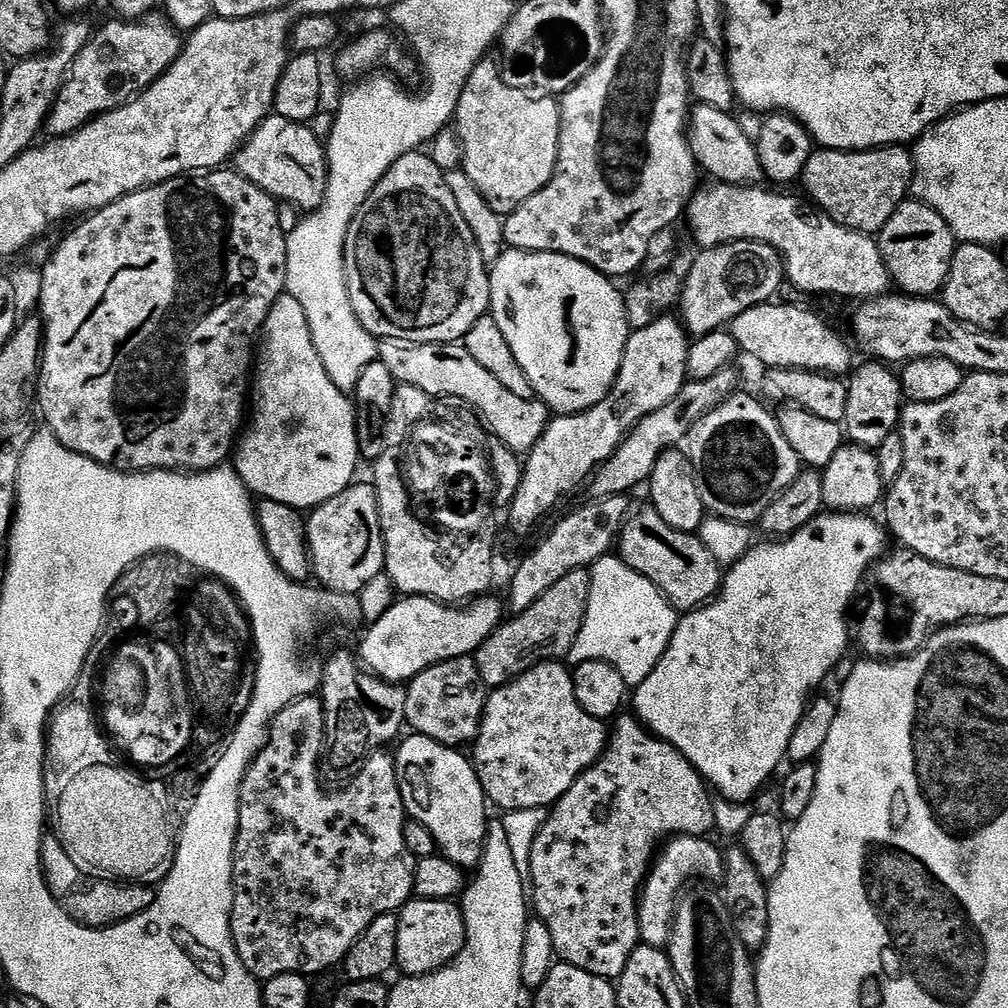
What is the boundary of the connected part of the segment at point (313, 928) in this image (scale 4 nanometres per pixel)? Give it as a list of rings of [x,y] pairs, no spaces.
[[[319,695],[303,696],[300,700],[290,702],[286,710],[282,710],[268,727],[268,741],[264,749],[254,758],[254,762],[246,770],[246,778],[242,778],[240,787],[240,825],[234,846],[232,859],[232,941],[238,950],[238,958],[242,958],[242,966],[250,970],[250,974],[263,982],[278,974],[301,973],[309,978],[315,972],[324,972],[327,968],[343,965],[346,954],[354,942],[374,922],[374,918],[382,918],[382,914],[396,914],[413,899],[414,870],[416,857],[406,850],[406,841],[402,839],[402,826],[406,819],[404,799],[396,777],[396,761],[387,751],[373,752],[365,759],[357,776],[343,785],[342,790],[324,792],[322,783],[322,749],[324,746],[324,702]]]

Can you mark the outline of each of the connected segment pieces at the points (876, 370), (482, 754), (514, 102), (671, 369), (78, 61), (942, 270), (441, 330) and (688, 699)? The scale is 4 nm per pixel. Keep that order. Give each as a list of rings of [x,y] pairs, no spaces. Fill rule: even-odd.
[[[868,362],[865,368],[857,367],[847,381],[848,397],[843,427],[851,443],[861,448],[877,449],[883,446],[900,427],[900,409],[906,401],[900,388],[899,375],[883,362]]]
[[[548,660],[545,664],[535,664],[517,680],[511,680],[509,684],[489,691],[484,717],[480,723],[480,733],[476,735],[470,759],[485,797],[493,805],[496,803],[505,813],[531,808],[548,810],[563,798],[566,790],[574,786],[576,779],[587,768],[595,764],[607,748],[609,739],[610,732],[605,721],[582,710],[574,694],[571,671],[563,663]]]
[[[485,58],[470,74],[456,107],[454,131],[463,148],[464,172],[470,174],[470,182],[474,182],[478,190],[482,190],[482,198],[486,198],[491,208],[505,218],[518,206],[522,206],[526,198],[534,198],[534,194],[538,194],[538,190],[542,190],[542,186],[550,182],[558,162],[560,105],[551,95],[535,95],[531,96],[530,93],[507,84],[500,77],[499,66],[492,58]]]
[[[672,314],[658,318],[658,322],[650,322],[650,326],[635,329],[626,342],[616,384],[608,391],[606,398],[602,398],[602,402],[590,406],[585,412],[560,414],[549,419],[547,430],[542,434],[542,438],[538,438],[538,442],[523,461],[522,482],[518,486],[518,494],[514,494],[512,499],[512,507],[506,512],[509,526],[518,535],[526,535],[539,520],[546,519],[548,512],[554,511],[567,496],[574,495],[583,484],[585,487],[586,481],[595,476],[597,470],[616,453],[618,446],[622,446],[634,426],[642,422],[642,418],[654,414],[654,410],[662,410],[666,402],[670,402],[684,389],[688,380],[686,358],[689,343],[688,329]]]
[[[149,14],[143,16],[139,22],[112,18],[109,24],[104,24],[101,28],[97,27],[92,33],[92,39],[82,50],[82,54],[74,58],[68,77],[64,79],[64,85],[56,96],[54,106],[48,115],[47,135],[52,138],[70,136],[79,128],[85,128],[103,112],[121,108],[137,94],[145,92],[176,61],[181,47],[181,33],[176,31],[176,27],[163,14]]]
[[[909,198],[898,206],[894,218],[878,234],[880,253],[888,267],[888,275],[901,293],[913,298],[932,298],[948,281],[952,259],[958,247],[950,225],[921,200]]]
[[[417,150],[407,152],[374,186],[370,198],[358,210],[358,214],[350,222],[350,230],[346,234],[344,243],[344,277],[348,283],[348,293],[354,314],[358,322],[371,336],[377,338],[402,338],[410,342],[419,344],[455,344],[463,341],[464,335],[478,322],[478,318],[489,315],[490,312],[490,275],[489,265],[485,264],[482,254],[478,254],[478,242],[474,242],[474,234],[470,234],[470,226],[466,226],[466,221],[462,219],[462,213],[458,210],[458,205],[454,203],[454,194],[450,194],[450,186],[446,186],[445,171],[440,169],[432,161],[431,155],[427,151]]]
[[[845,510],[843,512],[825,511],[802,526],[793,536],[785,536],[779,542],[757,543],[749,548],[748,552],[736,564],[731,565],[723,573],[722,587],[713,600],[709,600],[702,608],[694,608],[691,612],[681,615],[676,622],[676,629],[670,638],[670,646],[666,646],[666,654],[654,666],[654,670],[634,690],[630,704],[633,704],[634,715],[653,736],[665,740],[670,746],[677,748],[685,758],[693,764],[704,779],[719,795],[736,804],[751,801],[751,796],[771,778],[780,763],[785,763],[790,746],[790,738],[794,738],[794,729],[807,710],[813,699],[816,687],[836,668],[836,663],[844,656],[850,640],[850,624],[848,628],[848,607],[861,591],[862,585],[868,575],[869,568],[885,555],[889,547],[889,533],[879,519],[871,520],[871,515]]]

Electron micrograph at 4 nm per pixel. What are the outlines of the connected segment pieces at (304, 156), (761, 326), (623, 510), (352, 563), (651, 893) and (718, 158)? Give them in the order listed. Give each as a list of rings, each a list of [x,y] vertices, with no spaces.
[[[275,114],[269,115],[255,130],[252,137],[244,143],[239,152],[234,157],[235,171],[241,176],[245,176],[254,186],[266,190],[273,200],[288,204],[297,204],[301,208],[301,213],[307,214],[315,212],[318,206],[322,206],[326,186],[328,185],[328,154],[326,144],[321,137],[314,135],[308,124],[290,122],[286,118]]]
[[[776,303],[759,304],[732,320],[730,331],[741,353],[749,352],[758,363],[764,364],[765,369],[805,368],[841,378],[853,371],[853,345],[848,345],[818,313],[796,304]]]
[[[627,495],[602,496],[589,499],[589,504],[573,510],[569,516],[564,516],[548,532],[548,537],[537,546],[533,552],[528,552],[520,560],[520,565],[512,572],[512,581],[508,584],[506,604],[513,613],[530,610],[554,582],[566,578],[570,570],[579,568],[591,569],[593,564],[604,556],[609,555],[617,547],[620,531],[628,521]]]
[[[354,482],[342,494],[322,502],[311,509],[306,520],[308,526],[308,553],[312,559],[312,575],[321,589],[339,592],[341,596],[355,597],[376,575],[385,571],[384,535],[380,525],[380,511],[375,487],[371,483]]]
[[[673,836],[663,845],[662,851],[649,867],[648,879],[644,882],[636,909],[636,925],[640,928],[641,941],[651,948],[667,949],[672,923],[676,917],[678,897],[685,885],[692,882],[687,880],[701,876],[704,879],[701,881],[716,882],[723,877],[724,852],[716,849],[710,841],[711,839],[702,836]]]
[[[697,103],[688,121],[688,144],[699,167],[709,172],[713,181],[721,184],[759,185],[765,179],[762,162],[758,160],[756,142],[745,137],[737,117],[732,112],[714,110],[714,106]]]

